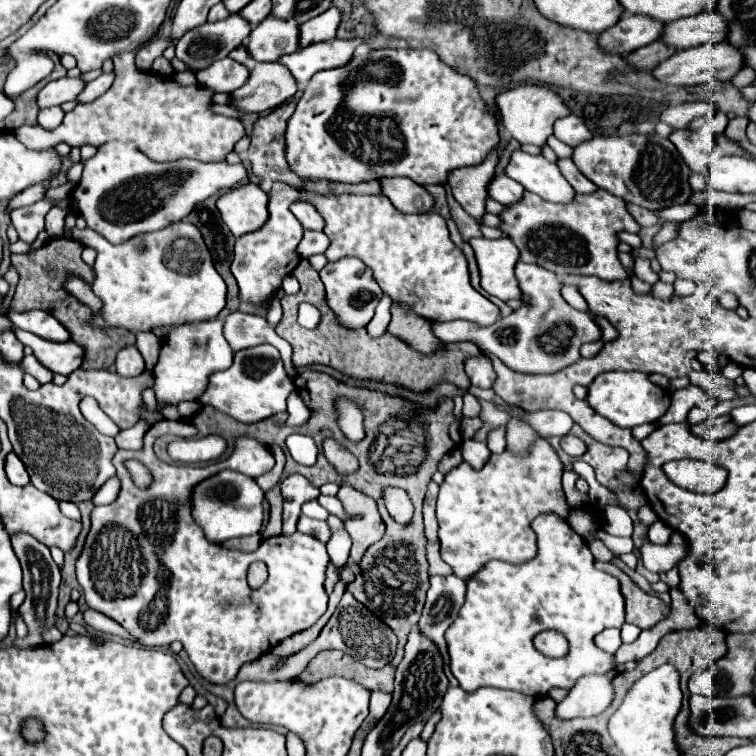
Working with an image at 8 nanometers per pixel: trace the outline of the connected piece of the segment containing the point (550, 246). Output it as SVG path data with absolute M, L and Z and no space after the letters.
M606 190L576 194L568 204L546 202L534 192L524 192L524 196L516 204L506 206L498 218L502 220L500 230L518 246L522 262L538 264L558 276L586 274L602 280L622 280L628 276L616 252L620 244L618 232L638 233L640 230L624 202Z

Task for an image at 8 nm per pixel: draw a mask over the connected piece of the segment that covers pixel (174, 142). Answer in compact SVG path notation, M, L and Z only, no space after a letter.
M120 52L114 60L116 80L106 94L88 104L78 104L68 112L56 130L22 126L14 136L30 150L42 150L68 142L70 146L102 146L108 140L134 142L152 160L176 160L182 156L198 160L224 160L234 144L244 136L244 126L236 118L220 116L210 110L214 90L192 84L182 86L154 72L140 72L134 66L134 52Z

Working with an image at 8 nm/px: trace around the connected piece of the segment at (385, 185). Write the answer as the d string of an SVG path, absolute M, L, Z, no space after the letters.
M404 176L380 178L380 186L382 186L382 194L386 194L400 212L424 214L434 206L430 192L410 178Z

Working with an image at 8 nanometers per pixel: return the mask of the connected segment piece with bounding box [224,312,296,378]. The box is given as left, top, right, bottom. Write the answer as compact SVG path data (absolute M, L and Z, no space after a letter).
M232 312L224 324L224 336L234 352L242 348L252 348L264 342L276 346L282 354L288 376L290 378L296 376L296 366L292 364L292 346L274 332L274 328L266 322L266 318L244 314L244 312Z

